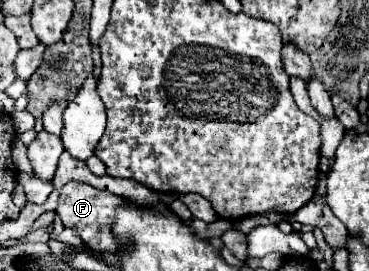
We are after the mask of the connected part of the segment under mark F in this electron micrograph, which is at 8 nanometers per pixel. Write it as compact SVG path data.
M70 181L60 189L60 199L58 199L56 213L62 219L64 227L74 229L92 251L96 251L96 253L100 253L100 251L114 253L118 247L114 243L110 223L114 221L116 207L120 207L120 205L124 205L122 197L116 197L116 195L112 195L108 191L98 191L98 189L94 189L94 187L86 185L86 183Z

